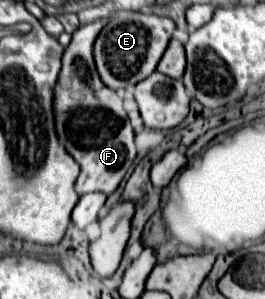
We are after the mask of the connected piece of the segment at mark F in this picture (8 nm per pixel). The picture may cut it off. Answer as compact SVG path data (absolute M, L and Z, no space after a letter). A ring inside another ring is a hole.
M96 20L92 24L80 26L72 34L72 42L64 50L62 70L54 86L54 130L60 144L80 166L80 174L76 180L78 196L84 196L88 192L102 192L110 196L120 186L126 172L136 160L134 132L122 106L122 98L110 88L104 88L102 80L96 76L92 44L102 26L104 20Z

